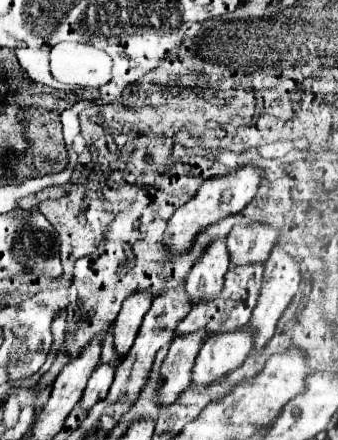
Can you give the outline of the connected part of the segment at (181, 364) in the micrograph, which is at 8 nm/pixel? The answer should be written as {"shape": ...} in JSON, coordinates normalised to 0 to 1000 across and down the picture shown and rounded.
{"shape":[[[589,748],[559,761],[530,761],[506,775],[500,802],[476,830],[476,920],[518,911],[518,902],[565,870],[571,830],[612,766],[607,748]]]}

